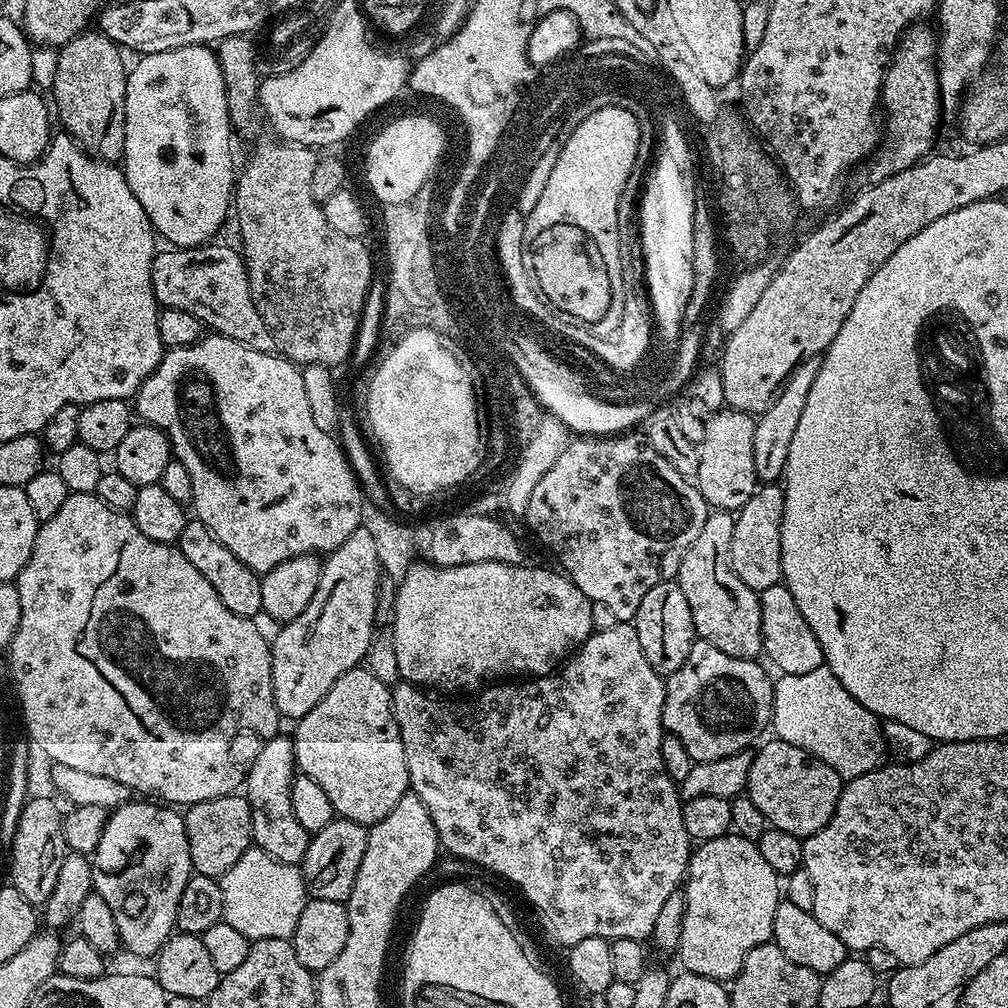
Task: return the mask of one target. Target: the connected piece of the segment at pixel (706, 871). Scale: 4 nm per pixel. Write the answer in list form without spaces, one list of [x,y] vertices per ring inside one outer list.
[[[735,834],[705,840],[695,845],[691,853],[686,883],[683,885],[684,917],[680,939],[680,968],[699,976],[708,976],[721,982],[731,981],[742,970],[742,962],[754,946],[762,946],[772,940],[774,910],[782,899],[782,880],[762,858],[762,850],[755,840],[747,840]]]

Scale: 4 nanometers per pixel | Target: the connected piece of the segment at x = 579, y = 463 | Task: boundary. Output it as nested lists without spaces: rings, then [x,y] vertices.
[[[584,434],[579,438],[569,439],[566,450],[562,450],[562,454],[558,454],[554,466],[550,466],[550,470],[546,470],[546,474],[542,474],[538,486],[534,486],[534,494],[530,494],[530,502],[526,506],[522,520],[523,523],[528,523],[529,530],[552,551],[552,556],[561,564],[557,565],[562,569],[564,575],[571,580],[574,586],[578,586],[578,590],[582,590],[582,594],[586,594],[588,600],[591,600],[593,604],[601,604],[609,608],[615,614],[617,621],[632,622],[635,621],[638,614],[638,606],[642,606],[642,598],[646,598],[649,590],[654,590],[654,586],[658,586],[662,582],[675,581],[679,577],[682,558],[686,554],[690,542],[694,542],[694,538],[698,538],[699,532],[702,531],[702,522],[706,522],[709,511],[708,504],[697,490],[695,483],[689,477],[678,474],[678,470],[674,470],[674,466],[670,466],[670,462],[666,462],[666,458],[662,458],[662,454],[658,454],[658,450],[654,450],[654,446],[650,446],[643,435],[597,436]]]

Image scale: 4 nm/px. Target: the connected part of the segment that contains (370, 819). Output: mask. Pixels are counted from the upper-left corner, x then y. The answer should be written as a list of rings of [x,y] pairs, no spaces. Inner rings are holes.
[[[364,666],[351,668],[349,672],[342,674],[342,678],[338,678],[338,682],[334,682],[334,686],[326,694],[326,698],[322,698],[322,702],[318,702],[318,706],[314,706],[314,710],[310,710],[310,714],[306,714],[295,725],[294,743],[296,746],[297,769],[303,775],[314,778],[314,782],[318,782],[318,786],[322,786],[322,791],[330,797],[330,806],[334,806],[336,816],[350,822],[371,826],[377,824],[382,818],[386,818],[386,814],[390,814],[390,810],[394,810],[394,806],[398,806],[398,798],[402,798],[410,791],[410,785],[408,783],[408,771],[406,770],[406,750],[402,746],[402,734],[398,734],[398,722],[394,722],[392,694],[389,685],[387,683],[384,685],[374,673],[367,672],[366,669],[367,667]]]

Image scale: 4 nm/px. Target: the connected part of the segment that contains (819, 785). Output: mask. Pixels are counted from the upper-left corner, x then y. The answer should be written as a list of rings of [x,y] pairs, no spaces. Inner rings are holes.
[[[775,738],[769,740],[769,744],[761,743],[755,749],[746,795],[758,810],[762,810],[771,827],[801,838],[813,836],[830,822],[834,806],[838,806],[842,787],[840,775],[805,748],[790,746],[790,742]]]

